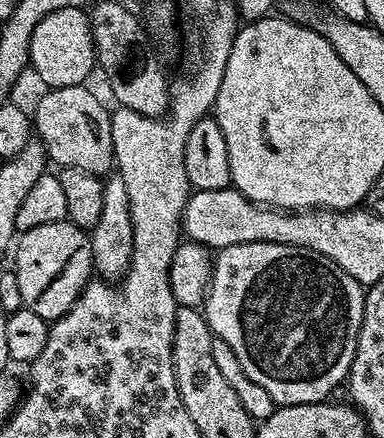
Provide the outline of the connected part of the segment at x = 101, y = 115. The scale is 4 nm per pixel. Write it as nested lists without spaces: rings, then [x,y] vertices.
[[[88,86],[79,87],[55,87],[46,90],[45,96],[37,103],[37,112],[31,115],[35,124],[36,136],[45,146],[45,154],[50,164],[57,163],[58,168],[78,167],[92,175],[108,176],[114,170],[113,146],[111,145],[111,114],[110,108],[105,108],[91,92]]]

